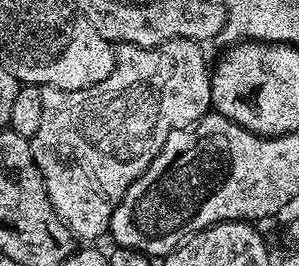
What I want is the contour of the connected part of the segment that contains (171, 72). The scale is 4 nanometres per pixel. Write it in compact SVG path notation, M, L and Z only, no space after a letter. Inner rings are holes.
M172 39L162 47L136 47L130 43L116 48L117 64L107 81L82 91L42 87L43 117L39 133L31 140L33 160L45 182L45 192L57 216L77 241L97 241L109 230L111 213L123 193L155 161L163 141L173 131L191 127L211 111L210 64L205 64L202 44L196 39Z

